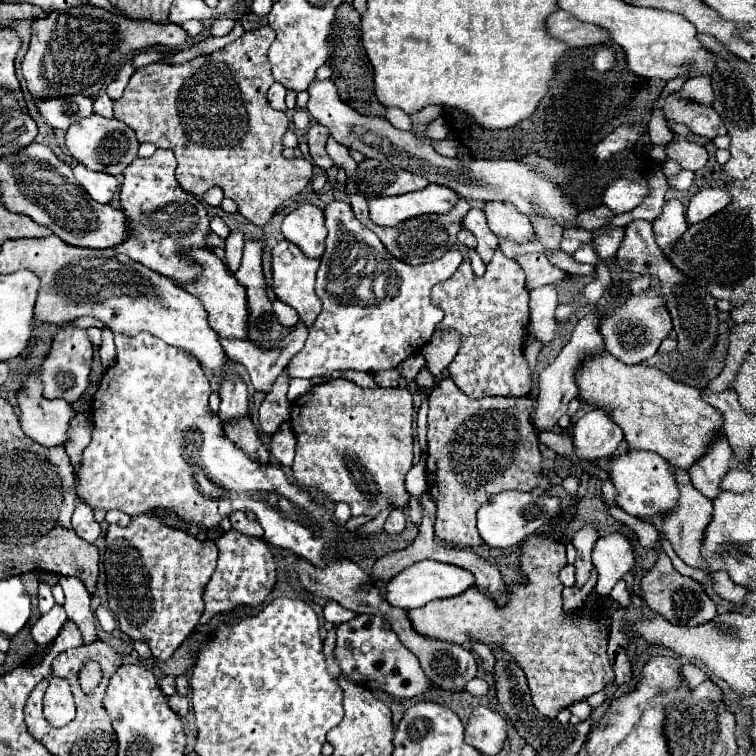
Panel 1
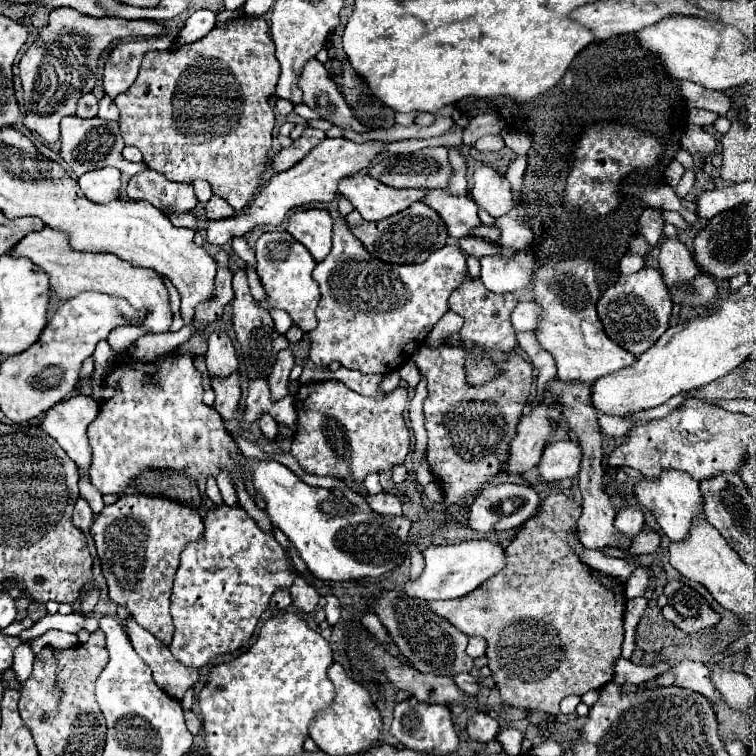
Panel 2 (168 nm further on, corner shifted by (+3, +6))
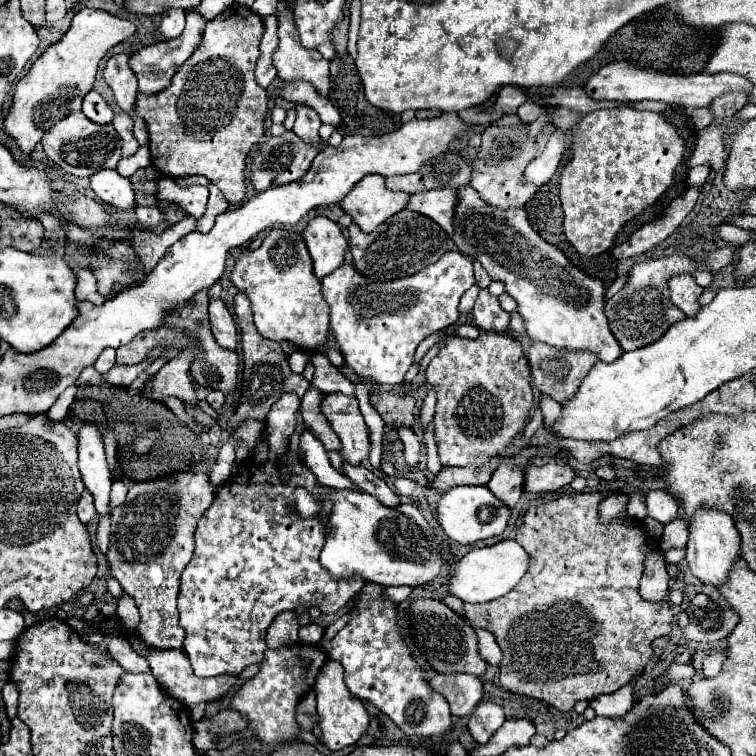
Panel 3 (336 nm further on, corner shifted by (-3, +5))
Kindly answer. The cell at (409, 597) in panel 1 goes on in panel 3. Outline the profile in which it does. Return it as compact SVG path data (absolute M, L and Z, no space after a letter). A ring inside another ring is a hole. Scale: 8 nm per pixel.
M512 539L498 541L494 545L484 545L470 549L462 559L454 563L450 575L444 577L444 585L448 587L450 595L462 599L464 603L486 603L506 595L526 573L528 567L528 553Z

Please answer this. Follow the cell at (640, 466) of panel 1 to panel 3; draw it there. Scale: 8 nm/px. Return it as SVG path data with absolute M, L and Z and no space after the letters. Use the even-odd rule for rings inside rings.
M700 505L696 513L686 519L688 523L688 543L686 543L686 561L690 571L702 581L718 587L728 577L732 563L740 557L740 535L734 527L734 519L714 507Z

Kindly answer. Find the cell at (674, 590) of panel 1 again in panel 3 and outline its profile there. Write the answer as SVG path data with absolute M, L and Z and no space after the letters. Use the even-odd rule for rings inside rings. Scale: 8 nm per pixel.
M698 593L690 599L684 609L688 613L688 625L684 627L684 637L698 643L714 643L730 635L738 623L738 615L732 609L716 605L706 595Z

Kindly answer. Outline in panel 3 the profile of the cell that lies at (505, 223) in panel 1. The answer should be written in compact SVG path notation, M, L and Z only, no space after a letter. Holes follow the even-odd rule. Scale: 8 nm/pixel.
M488 127L482 131L482 145L478 161L472 165L470 185L480 193L482 201L496 209L518 209L534 195L536 187L522 183L526 165L536 155L536 141L528 139L528 127Z

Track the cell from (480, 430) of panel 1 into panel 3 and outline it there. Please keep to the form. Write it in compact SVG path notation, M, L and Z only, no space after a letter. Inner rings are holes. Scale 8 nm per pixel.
M482 331L478 339L452 337L430 361L424 375L426 383L436 391L438 399L434 415L434 439L442 465L484 465L492 457L506 453L514 435L524 429L530 409L534 405L528 359L524 357L520 341L514 337L486 331Z

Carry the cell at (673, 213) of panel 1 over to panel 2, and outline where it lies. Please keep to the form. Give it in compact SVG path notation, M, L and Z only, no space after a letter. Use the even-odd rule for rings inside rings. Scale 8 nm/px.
M664 238L660 242L660 272L666 288L674 288L676 284L692 282L698 276L698 268L688 252L688 248L680 240L670 240Z

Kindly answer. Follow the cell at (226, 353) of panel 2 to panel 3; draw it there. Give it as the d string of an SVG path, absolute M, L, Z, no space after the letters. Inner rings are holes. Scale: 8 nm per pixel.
M210 299L208 313L210 313L210 327L212 327L212 333L218 341L218 345L226 347L230 351L236 351L238 335L236 335L234 319L232 319L230 311L226 309L224 301L222 299Z

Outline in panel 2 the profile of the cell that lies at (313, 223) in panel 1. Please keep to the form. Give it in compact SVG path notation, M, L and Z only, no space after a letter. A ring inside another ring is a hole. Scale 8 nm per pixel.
M298 210L288 220L288 232L310 250L316 262L322 262L332 248L332 226L328 210Z

